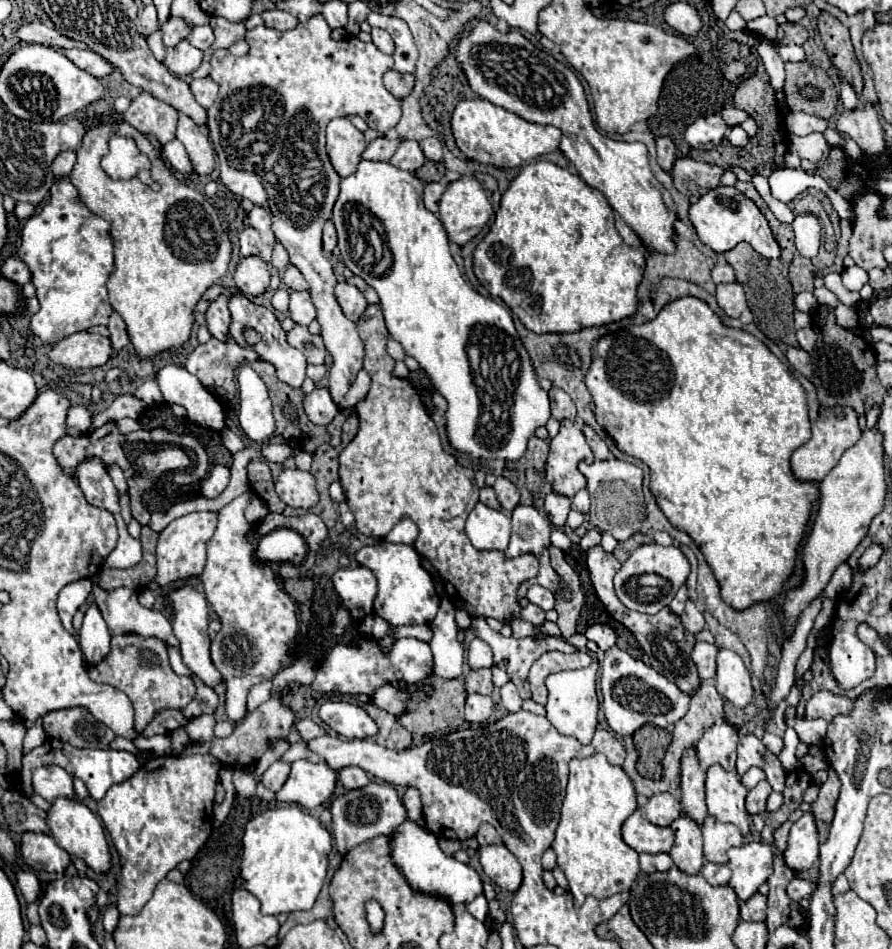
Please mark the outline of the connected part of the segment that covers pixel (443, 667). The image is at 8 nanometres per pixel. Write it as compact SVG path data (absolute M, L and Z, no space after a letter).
M442 599L438 615L430 623L432 639L430 649L434 655L434 677L440 679L458 679L464 667L464 647L456 639L456 623L454 623L454 605L448 599Z

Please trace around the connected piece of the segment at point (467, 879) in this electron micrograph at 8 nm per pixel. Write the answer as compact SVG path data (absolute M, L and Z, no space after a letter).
M406 821L394 831L394 835L392 835L392 857L414 889L418 889L422 893L444 897L452 905L454 903L470 903L472 899L476 899L484 891L482 879L476 873L476 869L456 861L454 857L446 857L442 853L442 849L438 847L436 837L422 831L414 821Z

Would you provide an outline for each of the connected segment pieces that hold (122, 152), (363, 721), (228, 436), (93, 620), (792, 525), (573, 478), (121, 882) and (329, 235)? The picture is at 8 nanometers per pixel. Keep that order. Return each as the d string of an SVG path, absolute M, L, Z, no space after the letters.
M114 135L110 139L110 153L102 159L102 169L112 179L130 179L140 177L142 183L150 185L152 189L158 189L158 183L150 177L150 161L138 153L138 147L134 141L126 137Z
M324 701L320 707L320 719L346 739L366 739L378 733L374 719L370 719L370 715L362 707L350 701Z
M222 431L222 443L224 443L224 447L230 451L230 453L238 453L238 451L242 451L244 449L244 443L242 443L242 439L238 437L238 435L234 435L232 431Z
M92 603L84 615L78 641L84 653L84 659L90 665L100 663L106 653L110 651L110 631L106 627L106 621L102 619L102 613L96 603Z
M682 297L668 303L654 321L634 325L630 329L622 329L598 339L592 347L592 367L586 375L586 387L596 403L596 419L602 429L612 435L620 451L644 461L650 467L650 491L654 493L658 507L668 517L672 527L688 533L700 547L706 563L712 567L712 573L720 585L722 599L730 607L744 611L760 601L770 601L772 597L776 597L784 587L786 579L794 573L796 553L806 533L812 505L820 497L820 489L814 481L800 481L790 469L790 455L810 439L806 391L798 383L798 379L794 379L790 369L752 333L724 327L718 315L704 301L696 297Z
M568 419L560 421L558 435L550 441L550 457L546 461L546 479L556 493L574 497L586 487L586 477L578 471L578 463L594 461L584 433Z
M206 755L190 757L154 757L138 769L138 773L124 783L112 785L102 801L98 801L98 815L102 817L110 837L122 859L122 869L118 877L118 911L122 915L138 913L154 893L158 881L166 877L184 859L195 859L204 848L212 833L214 819L214 787L218 783L220 763L206 759Z
M326 221L324 225L324 237L322 237L322 249L326 253L332 253L332 249L336 247L336 229L332 221Z

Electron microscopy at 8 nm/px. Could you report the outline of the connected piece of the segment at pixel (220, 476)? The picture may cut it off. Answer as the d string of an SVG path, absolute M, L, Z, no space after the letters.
M216 465L210 473L210 477L202 483L202 495L208 499L218 497L226 489L228 481L230 481L230 469L224 465Z

